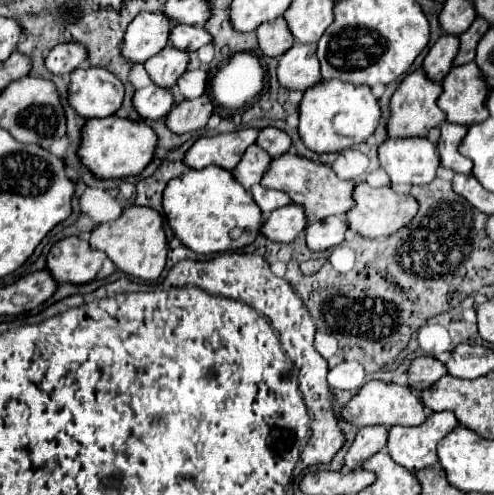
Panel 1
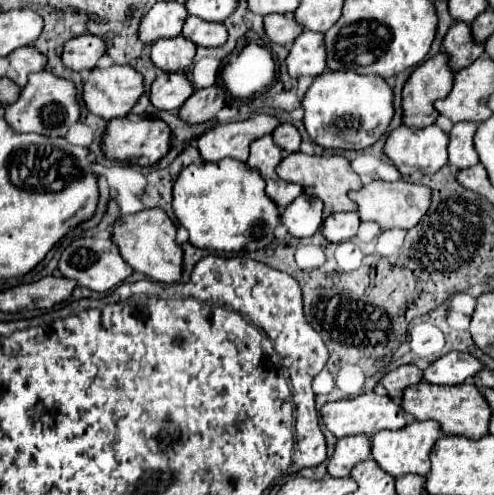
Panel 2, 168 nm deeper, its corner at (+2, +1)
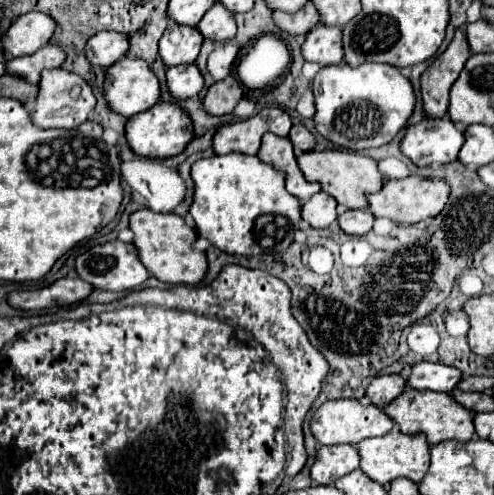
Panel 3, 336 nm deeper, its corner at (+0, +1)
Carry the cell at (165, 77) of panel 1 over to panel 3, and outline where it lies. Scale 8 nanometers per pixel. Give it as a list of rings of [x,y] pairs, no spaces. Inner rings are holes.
[[[171,22],[163,38],[159,40],[159,56],[163,58],[165,66],[193,64],[201,50],[201,42],[203,36],[199,34],[199,30]]]

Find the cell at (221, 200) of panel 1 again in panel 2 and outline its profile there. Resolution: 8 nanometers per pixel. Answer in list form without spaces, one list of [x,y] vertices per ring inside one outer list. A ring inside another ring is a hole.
[[[223,158],[219,162],[197,162],[187,166],[173,188],[173,210],[197,248],[221,252],[255,252],[267,248],[279,226],[279,206],[265,194],[265,180],[257,168]]]

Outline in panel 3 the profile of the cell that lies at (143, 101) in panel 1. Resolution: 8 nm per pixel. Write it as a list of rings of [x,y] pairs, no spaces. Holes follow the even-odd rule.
[[[195,64],[171,66],[167,70],[167,90],[175,100],[187,100],[201,92],[203,76]]]

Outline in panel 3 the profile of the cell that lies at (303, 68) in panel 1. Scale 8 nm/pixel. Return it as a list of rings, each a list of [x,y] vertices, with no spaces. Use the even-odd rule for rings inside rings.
[[[315,26],[307,32],[307,38],[301,46],[301,54],[307,62],[317,62],[321,66],[339,64],[343,60],[341,48],[341,30],[329,26]]]

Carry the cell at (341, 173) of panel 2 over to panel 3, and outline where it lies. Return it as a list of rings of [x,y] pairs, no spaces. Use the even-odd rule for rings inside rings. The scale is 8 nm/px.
[[[323,150],[323,152],[301,152],[297,156],[299,170],[303,172],[305,180],[309,182],[319,182],[323,192],[333,196],[337,204],[345,208],[365,208],[367,200],[365,194],[377,192],[383,184],[383,178],[377,170],[377,164],[373,158],[367,158],[363,154],[355,152],[343,152],[343,150]]]

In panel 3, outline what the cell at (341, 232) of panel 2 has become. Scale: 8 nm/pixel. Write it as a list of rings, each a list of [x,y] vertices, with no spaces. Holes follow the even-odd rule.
[[[345,210],[339,214],[337,224],[345,234],[365,236],[373,228],[373,214],[369,210]]]

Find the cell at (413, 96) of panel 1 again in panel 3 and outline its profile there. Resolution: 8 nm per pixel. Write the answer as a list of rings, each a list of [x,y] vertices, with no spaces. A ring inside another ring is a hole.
[[[457,30],[447,50],[421,74],[421,100],[425,118],[441,118],[447,112],[449,88],[459,76],[465,60],[471,56],[463,30]]]

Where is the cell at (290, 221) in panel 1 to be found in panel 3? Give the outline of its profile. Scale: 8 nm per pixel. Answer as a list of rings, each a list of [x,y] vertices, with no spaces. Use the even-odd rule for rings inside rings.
[[[313,194],[301,208],[301,218],[311,224],[311,228],[329,228],[337,220],[337,202],[325,194]]]

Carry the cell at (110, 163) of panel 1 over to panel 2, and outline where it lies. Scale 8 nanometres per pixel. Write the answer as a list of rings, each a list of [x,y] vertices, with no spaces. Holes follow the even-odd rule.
[[[127,114],[125,118],[113,118],[109,120],[103,136],[103,150],[113,160],[121,160],[137,166],[151,166],[171,150],[171,130],[157,116]]]

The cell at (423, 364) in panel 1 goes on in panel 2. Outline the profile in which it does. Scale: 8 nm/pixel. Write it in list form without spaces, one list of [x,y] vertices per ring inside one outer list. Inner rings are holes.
[[[405,364],[405,366],[399,366],[399,368],[391,370],[391,372],[387,372],[379,380],[379,384],[387,390],[387,396],[389,398],[399,400],[403,396],[403,390],[407,386],[413,386],[413,384],[421,382],[421,378],[423,378],[423,370],[415,368],[413,364]]]

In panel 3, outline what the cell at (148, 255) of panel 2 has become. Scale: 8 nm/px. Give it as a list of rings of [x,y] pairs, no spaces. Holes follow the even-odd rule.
[[[149,208],[137,210],[129,216],[129,228],[135,232],[133,244],[137,248],[139,260],[149,274],[159,278],[165,284],[187,284],[195,286],[203,280],[207,270],[207,258],[203,252],[193,248],[193,240],[197,238],[195,230],[185,224],[185,220],[177,214],[157,214]]]

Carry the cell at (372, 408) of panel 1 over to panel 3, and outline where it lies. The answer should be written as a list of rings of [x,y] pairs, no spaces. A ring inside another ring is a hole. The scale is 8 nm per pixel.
[[[347,398],[329,400],[311,418],[311,430],[317,438],[317,442],[327,444],[327,446],[347,444],[347,442],[359,444],[365,438],[389,434],[393,428],[395,428],[395,420],[387,418],[383,408],[375,406],[373,402],[363,402],[363,400],[355,400],[355,398],[351,398],[351,400],[347,400]]]

